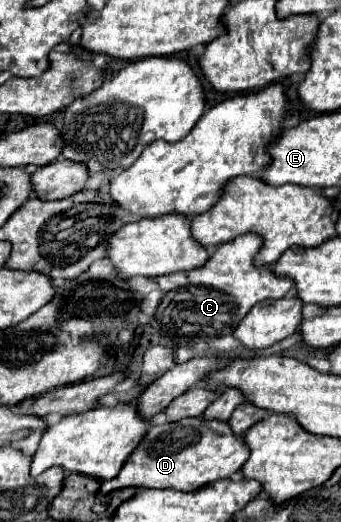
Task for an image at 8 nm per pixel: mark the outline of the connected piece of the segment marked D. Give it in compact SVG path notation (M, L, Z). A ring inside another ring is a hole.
M191 417L191 419L181 419L175 423L153 423L145 437L141 439L141 443L135 447L135 451L127 457L127 461L123 463L121 471L117 477L113 477L109 483L103 485L103 489L109 485L109 489L105 489L105 493L115 491L115 489L123 489L123 487L147 487L147 489L177 489L177 491L197 491L199 487L205 487L213 481L219 479L229 479L233 473L237 473L243 463L249 459L249 449L245 447L243 439L237 437L231 429L229 423L225 421L211 421L211 423L203 423L201 417Z

